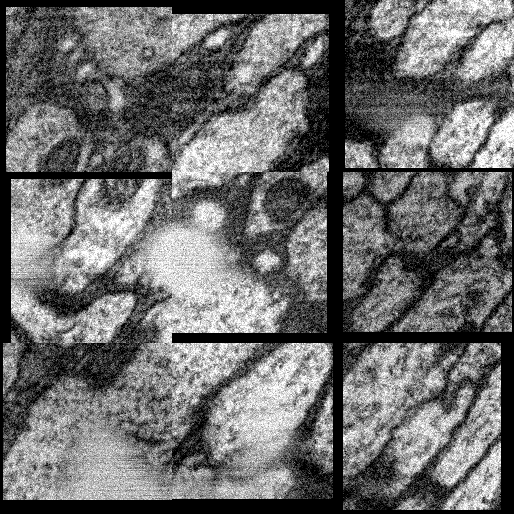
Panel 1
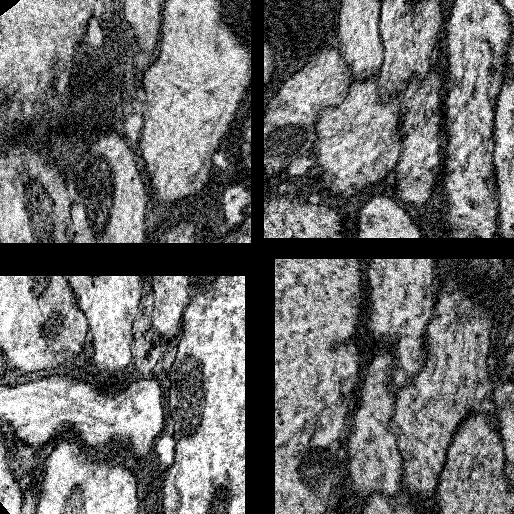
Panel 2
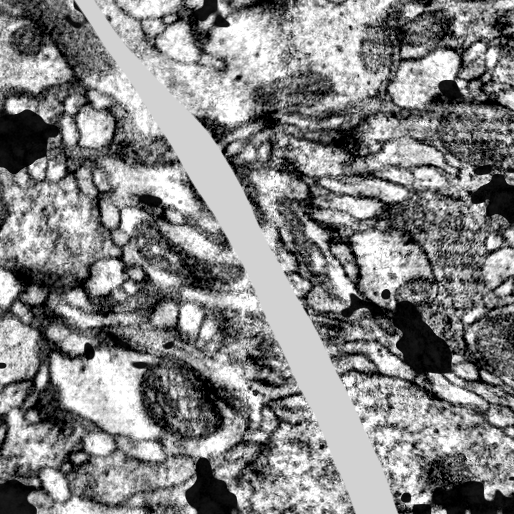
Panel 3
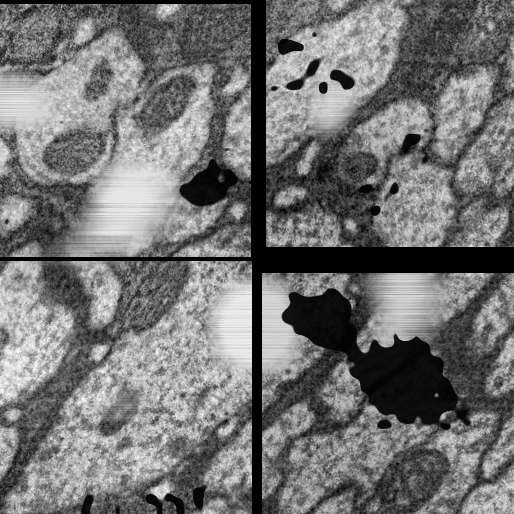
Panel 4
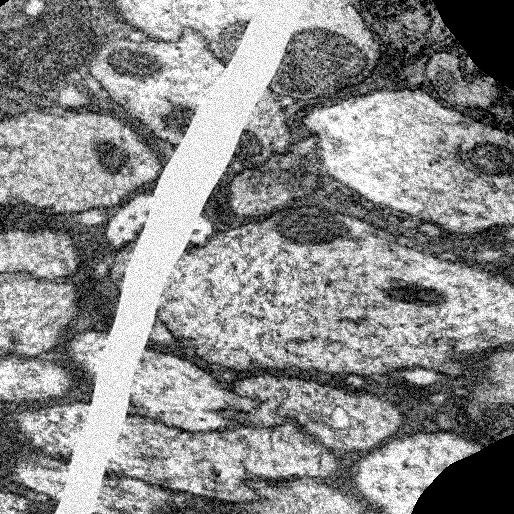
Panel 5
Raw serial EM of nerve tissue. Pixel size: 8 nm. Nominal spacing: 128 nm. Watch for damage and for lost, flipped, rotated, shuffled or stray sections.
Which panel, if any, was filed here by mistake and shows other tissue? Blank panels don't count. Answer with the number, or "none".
3

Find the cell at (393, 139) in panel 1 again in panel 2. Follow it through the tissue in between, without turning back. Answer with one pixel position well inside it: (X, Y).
(359, 29)

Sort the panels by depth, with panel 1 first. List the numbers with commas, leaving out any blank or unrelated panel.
1, 2, 4, 5

